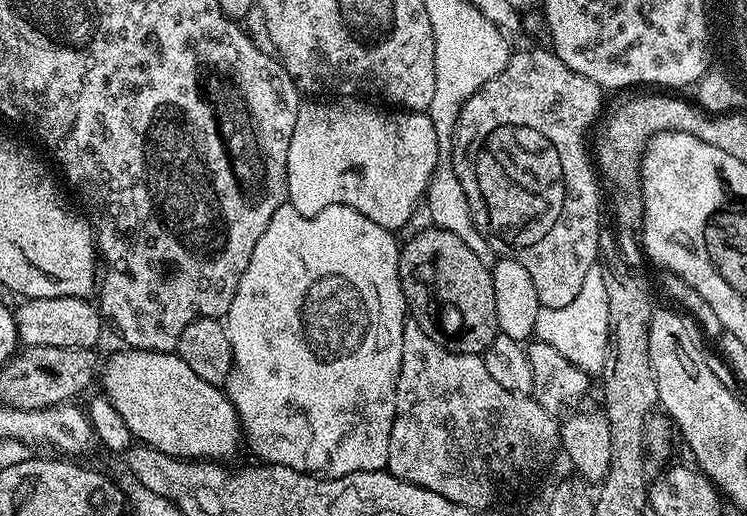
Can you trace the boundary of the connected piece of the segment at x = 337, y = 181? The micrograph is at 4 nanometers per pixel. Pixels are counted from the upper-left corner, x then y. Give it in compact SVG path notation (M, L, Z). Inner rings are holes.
M324 98L309 100L312 100L309 104L308 101L301 103L298 122L294 122L294 134L290 134L287 203L303 216L318 214L331 204L345 204L370 218L370 222L378 222L378 226L389 230L402 227L415 214L416 207L419 204L421 207L430 178L442 160L438 136L434 134L428 115L385 110L360 98L336 98L331 101L333 104L327 104Z

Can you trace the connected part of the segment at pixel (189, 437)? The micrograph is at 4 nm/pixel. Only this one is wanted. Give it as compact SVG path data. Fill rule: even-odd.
M130 347L123 351L103 361L98 380L104 383L103 395L114 404L114 410L122 414L126 426L130 426L130 434L141 445L162 450L162 454L181 460L201 462L228 462L224 460L230 459L239 450L240 444L242 448L240 419L228 401L227 391L198 378L198 374L194 374L194 370L190 370L176 352L147 352Z

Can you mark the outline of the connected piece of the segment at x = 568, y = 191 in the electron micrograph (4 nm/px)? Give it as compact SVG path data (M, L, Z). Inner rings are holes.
M532 48L529 52L516 52L513 51L508 58L508 64L497 74L494 78L490 78L490 82L486 82L483 86L477 90L470 97L466 103L462 106L460 113L458 114L458 122L456 123L456 134L452 137L452 151L450 153L450 163L456 172L456 177L458 182L462 182L462 190L466 190L466 202L470 206L470 214L472 215L472 220L478 226L478 230L483 236L491 238L497 245L505 244L509 248L511 259L522 262L522 266L528 273L530 273L530 278L534 282L534 290L538 290L538 302L541 308L557 308L558 306L567 306L576 295L578 295L578 289L581 288L583 280L586 278L587 272L594 267L597 267L598 257L600 256L600 237L602 235L602 229L600 229L600 196L602 200L602 188L598 183L598 173L594 167L593 161L590 159L590 148L584 145L584 135L588 132L588 127L592 123L595 125L597 121L601 119L600 107L604 104L605 93L602 89L597 86L594 82L590 82L590 78L582 78L582 74L574 74L574 70L570 70L570 66L566 66L566 62L562 62L556 56L556 53L551 50L545 50L543 52L540 48Z

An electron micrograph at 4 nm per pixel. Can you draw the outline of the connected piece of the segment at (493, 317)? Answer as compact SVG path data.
M427 226L421 232L416 232L408 241L403 241L400 250L400 285L404 291L404 303L411 319L416 321L434 342L444 344L447 341L448 332L440 328L440 311L443 308L453 308L460 315L460 329L456 332L456 337L452 341L447 341L446 347L452 352L461 352L471 356L482 354L494 342L494 338L500 335L498 326L498 310L494 307L494 282L489 265L483 264L458 238L458 234L450 234L450 230L442 230L435 226Z

